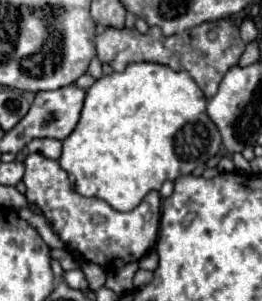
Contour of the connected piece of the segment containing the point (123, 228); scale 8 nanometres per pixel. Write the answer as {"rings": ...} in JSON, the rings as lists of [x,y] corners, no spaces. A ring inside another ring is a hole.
{"rings":[[[30,153],[24,161],[26,173],[26,199],[34,209],[38,209],[46,221],[50,221],[54,233],[60,237],[60,241],[76,255],[80,255],[86,261],[92,261],[100,267],[106,267],[110,271],[116,271],[120,267],[138,261],[142,255],[146,255],[158,235],[158,221],[160,221],[160,193],[150,191],[142,203],[126,213],[120,213],[112,209],[108,203],[96,197],[82,197],[76,191],[72,191],[72,183],[66,175],[66,171],[60,169],[58,161],[46,159],[38,153]],[[92,215],[102,215],[106,221],[92,223]]]}

